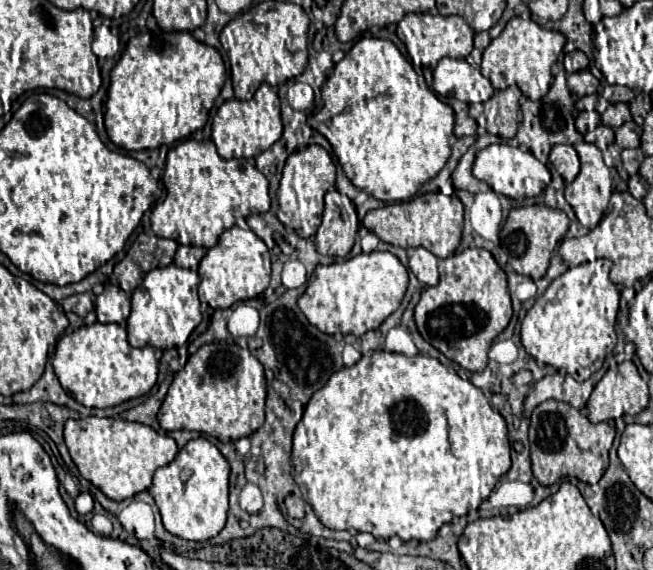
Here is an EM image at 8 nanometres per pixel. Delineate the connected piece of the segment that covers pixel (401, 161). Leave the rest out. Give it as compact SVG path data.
M363 37L345 57L335 63L331 77L321 89L323 105L315 109L307 123L317 129L333 147L345 175L351 183L381 201L407 201L431 177L435 177L451 155L449 137L453 135L455 113L449 105L439 101L427 87L423 75L413 71L411 63L387 39Z

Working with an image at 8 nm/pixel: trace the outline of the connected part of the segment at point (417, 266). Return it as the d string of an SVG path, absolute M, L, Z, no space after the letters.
M415 247L409 253L409 269L415 273L415 277L423 285L437 285L437 281L439 281L437 261L439 259L425 247Z

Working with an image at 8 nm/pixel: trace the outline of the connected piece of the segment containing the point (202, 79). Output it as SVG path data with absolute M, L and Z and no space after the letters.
M173 31L153 37L151 33L141 33L129 39L121 59L111 69L111 85L107 93L105 129L109 139L127 151L155 149L163 143L171 145L175 141L187 139L193 131L201 129L207 119L215 99L225 83L225 63L215 47L199 43L189 31Z

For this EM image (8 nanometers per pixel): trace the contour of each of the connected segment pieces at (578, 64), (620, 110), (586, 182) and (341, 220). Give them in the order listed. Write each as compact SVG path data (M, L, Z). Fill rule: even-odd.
M573 51L564 55L563 65L567 74L579 71L579 69L587 69L589 60L585 53L581 51Z
M613 103L607 107L607 111L601 115L603 123L607 127L621 127L623 123L631 121L631 113L629 113L629 105L627 103Z
M579 143L579 145L575 145L575 149L579 155L579 161L581 161L581 171L575 177L575 181L565 187L565 199L573 207L579 223L593 229L608 211L609 201L613 193L611 169L603 163L601 151L593 143Z
M331 187L325 195L325 211L323 221L315 235L315 245L321 255L345 257L355 241L359 227L359 219L355 213L355 205L349 197L341 195L335 187Z

